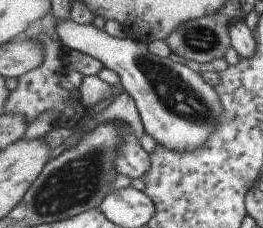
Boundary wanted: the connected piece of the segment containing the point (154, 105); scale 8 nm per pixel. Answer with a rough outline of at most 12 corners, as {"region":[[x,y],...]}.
{"region":[[73,18],[65,46],[99,59],[145,133],[197,153],[222,121],[218,90],[183,63]]}

